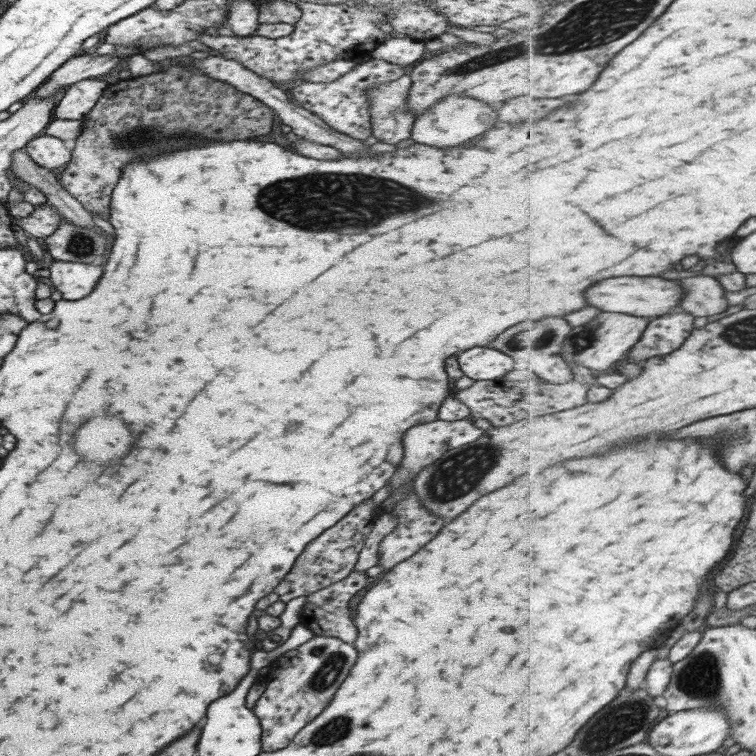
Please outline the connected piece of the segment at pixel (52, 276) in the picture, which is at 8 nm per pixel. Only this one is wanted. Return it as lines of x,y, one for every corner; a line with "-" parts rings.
50,259
44,265
49,270
48,281
60,292
62,300
85,298
101,276
101,266
81,262
61,262

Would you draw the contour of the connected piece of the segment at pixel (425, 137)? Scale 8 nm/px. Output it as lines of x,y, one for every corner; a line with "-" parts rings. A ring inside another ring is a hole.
450,94
432,104
425,112
415,116
410,138
417,144
433,146
433,148
451,148
459,146
495,124
495,108
484,102
473,100
464,94

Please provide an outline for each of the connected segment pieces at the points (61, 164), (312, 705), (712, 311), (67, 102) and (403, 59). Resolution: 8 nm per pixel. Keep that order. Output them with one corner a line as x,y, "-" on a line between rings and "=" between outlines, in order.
47,134
32,138
25,144
23,151
37,166
54,173
69,167
72,158
72,152
65,147
62,140
=
314,636
293,650
281,652
275,664
269,665
271,672
266,674
265,692
251,708
261,726
262,752
274,752
288,746
291,738
325,708
325,702
331,700
331,694
355,662
351,644
332,636
=
711,276
683,278
681,286
685,288
681,306
695,316
715,316
729,308
723,286
=
83,79
70,84
63,97
53,109
53,116
61,120
82,120
97,102
106,82
97,79
=
388,37
383,43
377,45
367,55
368,58
407,66
419,60
425,52
424,42
413,41
408,37
391,38

